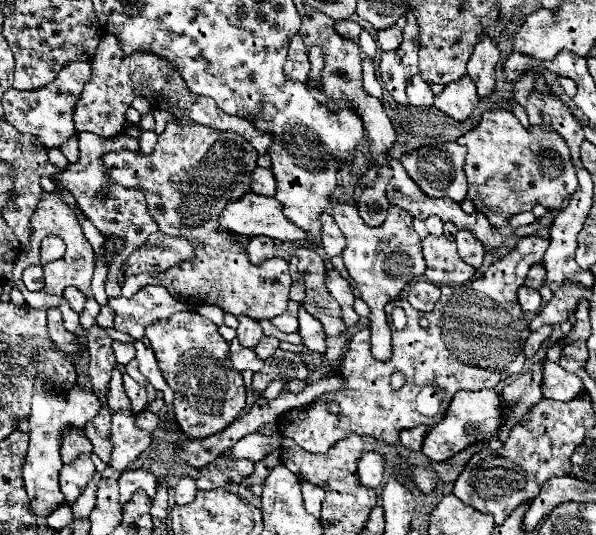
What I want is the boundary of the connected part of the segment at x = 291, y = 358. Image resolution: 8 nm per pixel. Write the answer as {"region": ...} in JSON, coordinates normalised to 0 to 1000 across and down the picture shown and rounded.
{"region":[[[466,650],[450,673],[443,673],[443,688],[426,699],[423,725],[430,736],[440,736],[453,714],[460,714],[460,710],[487,714],[493,707],[517,710],[520,688],[510,680],[503,662]]]}

